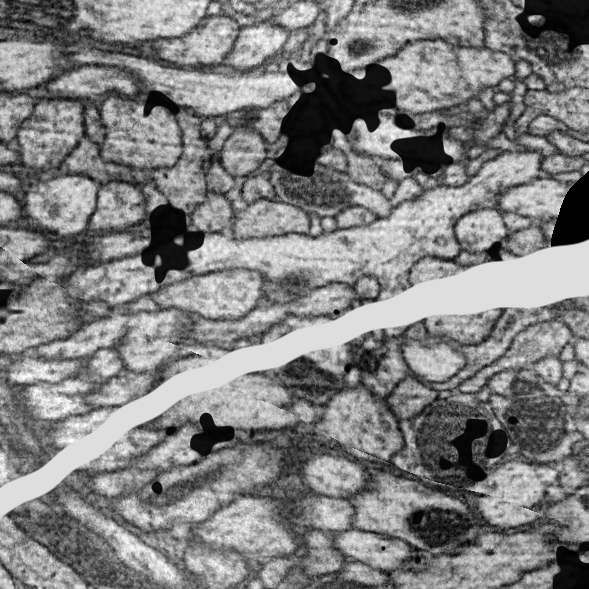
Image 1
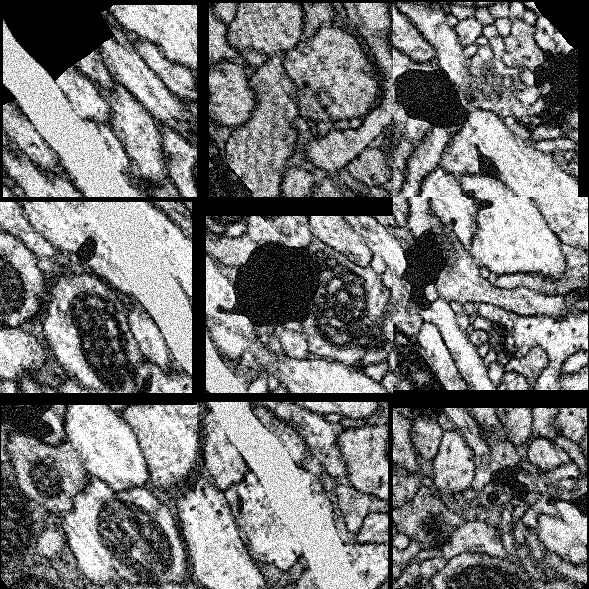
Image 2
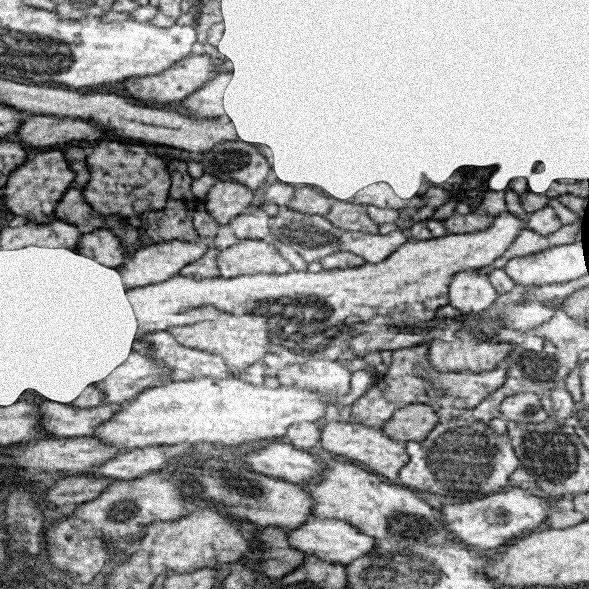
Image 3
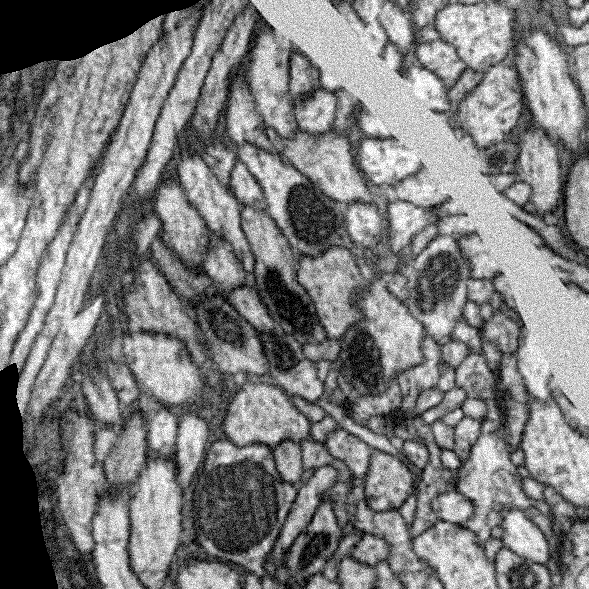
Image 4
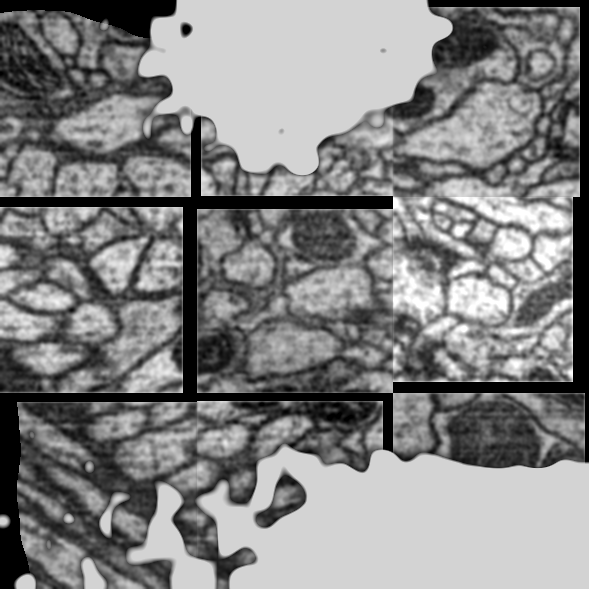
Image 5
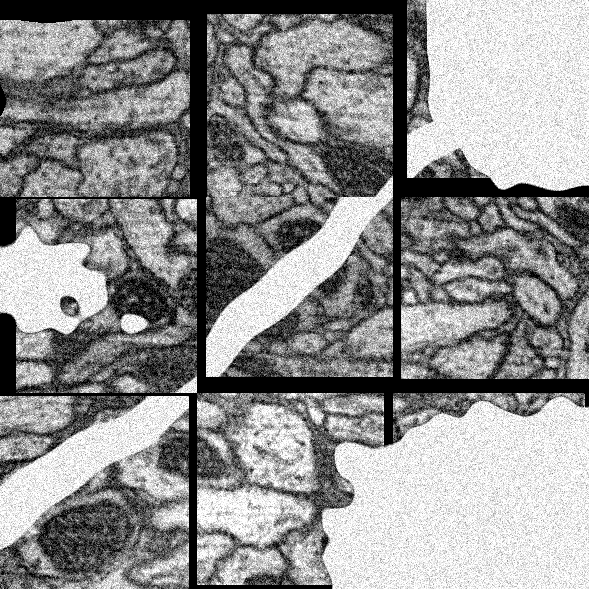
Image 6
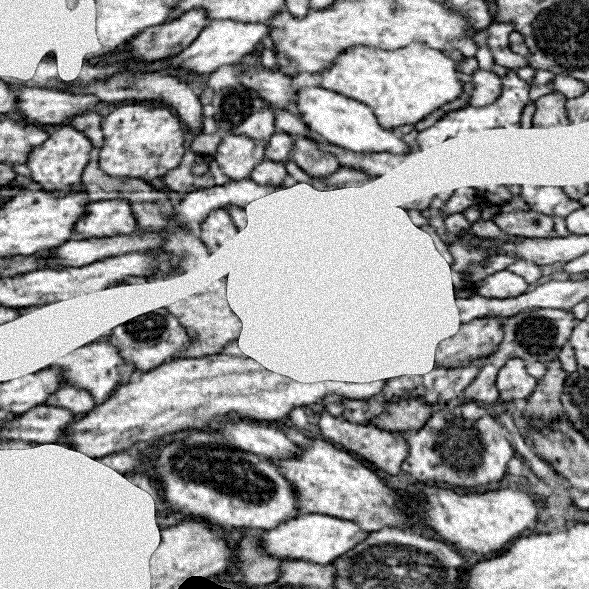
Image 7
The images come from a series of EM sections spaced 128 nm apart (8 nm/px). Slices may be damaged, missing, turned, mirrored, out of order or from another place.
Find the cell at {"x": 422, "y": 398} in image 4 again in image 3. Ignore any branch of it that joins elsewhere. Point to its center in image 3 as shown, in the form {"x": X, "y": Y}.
{"x": 354, "y": 217}

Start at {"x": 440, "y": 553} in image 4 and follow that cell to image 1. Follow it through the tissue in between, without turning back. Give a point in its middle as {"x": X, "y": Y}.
{"x": 515, "y": 222}

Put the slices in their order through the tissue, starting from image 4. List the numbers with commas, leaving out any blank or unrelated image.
4, 5, 1, 3, 7, 2, 6

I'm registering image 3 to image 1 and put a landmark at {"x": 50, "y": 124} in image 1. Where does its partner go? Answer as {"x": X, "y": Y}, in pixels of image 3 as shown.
{"x": 43, "y": 167}

